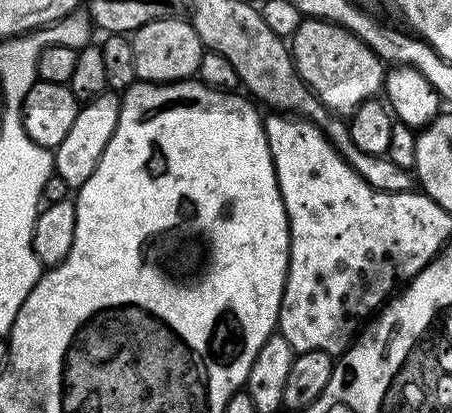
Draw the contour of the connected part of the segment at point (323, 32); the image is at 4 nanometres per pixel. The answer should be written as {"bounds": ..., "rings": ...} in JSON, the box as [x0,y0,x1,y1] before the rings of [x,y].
{"bounds":[291,19,386,114],"rings":[[[302,19],[291,37],[291,51],[298,74],[330,113],[351,114],[363,102],[374,99],[382,91],[386,65],[358,36],[337,24]]]}

